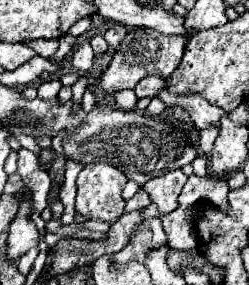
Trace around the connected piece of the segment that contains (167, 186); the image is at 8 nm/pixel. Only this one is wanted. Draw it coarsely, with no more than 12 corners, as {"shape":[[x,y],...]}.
{"shape":[[182,170],[166,172],[144,184],[160,214],[178,206],[186,182]]}

